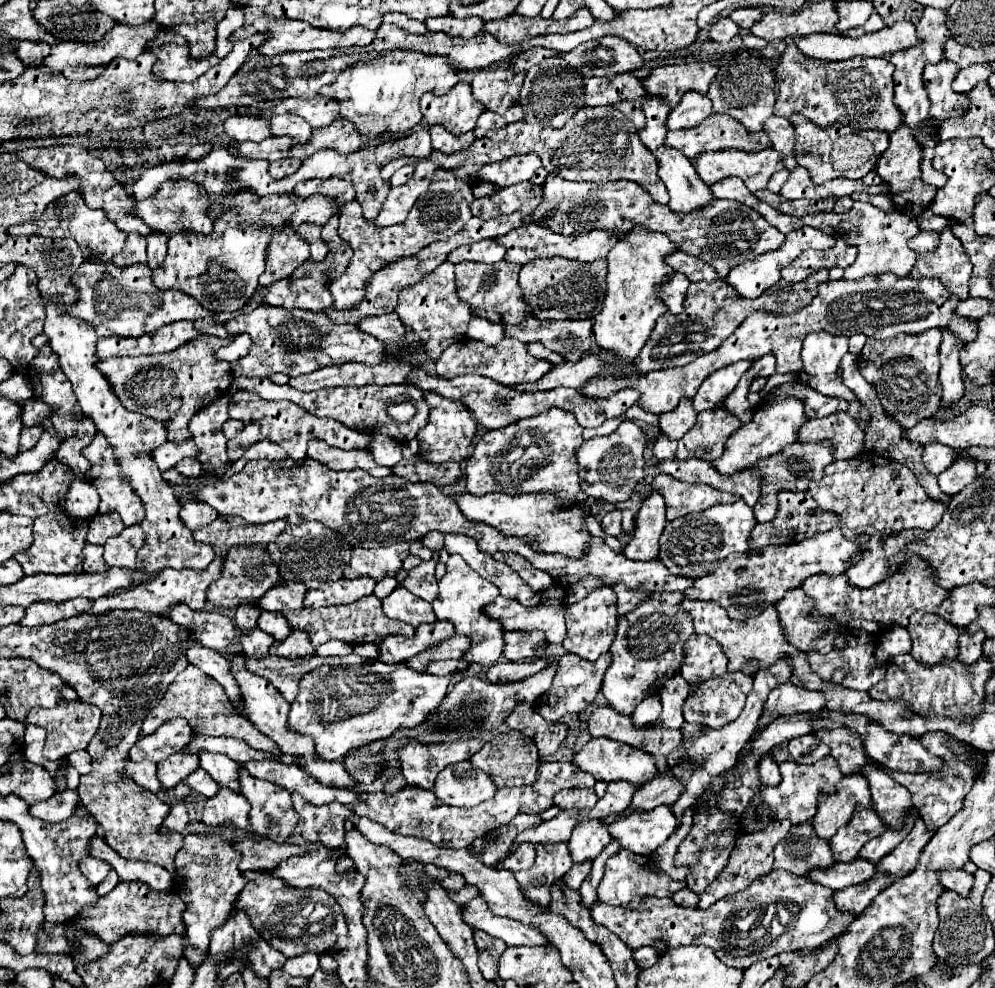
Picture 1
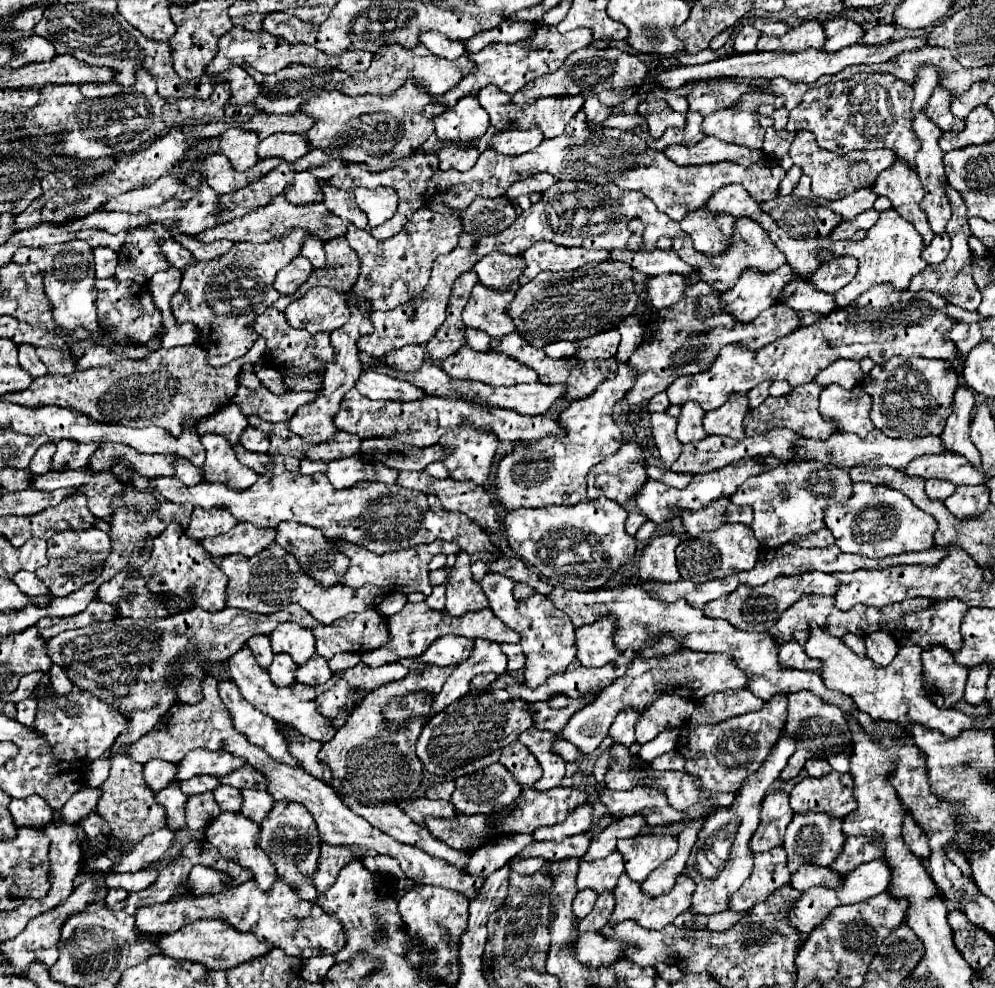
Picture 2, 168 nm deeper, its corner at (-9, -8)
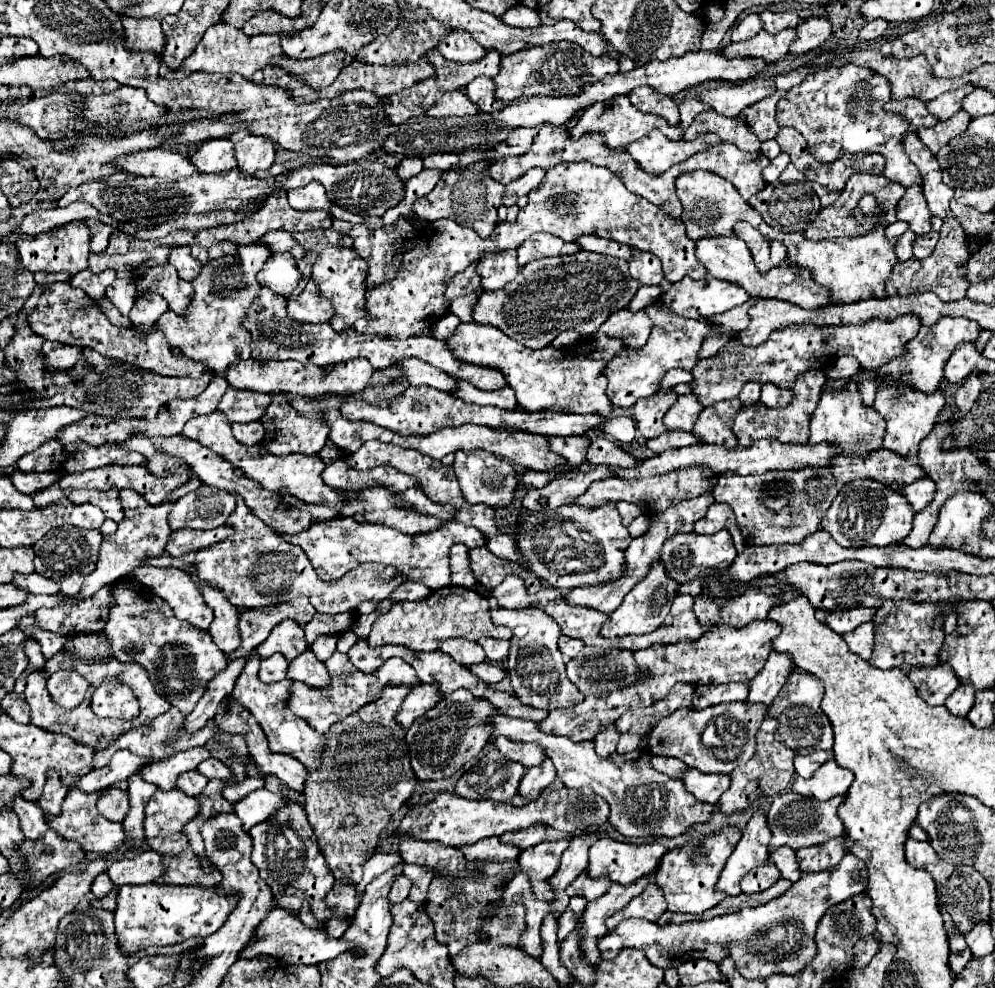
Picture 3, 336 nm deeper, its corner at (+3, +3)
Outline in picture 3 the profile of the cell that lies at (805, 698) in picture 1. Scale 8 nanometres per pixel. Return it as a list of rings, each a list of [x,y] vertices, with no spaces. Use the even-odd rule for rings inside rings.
[[[722,828],[712,838],[706,838],[706,842],[700,848],[690,846],[690,848],[666,852],[666,856],[662,858],[662,864],[656,872],[656,884],[662,888],[670,912],[702,914],[726,898],[722,892],[716,890],[716,882],[720,878],[720,872],[722,872],[728,856],[736,848],[736,842],[740,840],[740,836],[742,836],[740,830],[736,830],[736,828]]]

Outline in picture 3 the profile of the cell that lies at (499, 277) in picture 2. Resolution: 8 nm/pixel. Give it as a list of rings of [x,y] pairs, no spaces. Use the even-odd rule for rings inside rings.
[[[516,250],[484,254],[478,260],[476,272],[482,278],[482,288],[484,290],[500,290],[500,288],[504,288],[520,272],[520,266],[516,262]]]

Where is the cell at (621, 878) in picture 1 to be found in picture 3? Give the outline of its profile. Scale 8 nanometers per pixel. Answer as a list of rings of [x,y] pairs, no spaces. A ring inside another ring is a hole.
[[[650,882],[646,890],[640,896],[636,896],[624,910],[612,914],[606,920],[606,926],[608,930],[614,930],[622,920],[628,920],[628,918],[644,918],[644,920],[656,922],[664,912],[666,912],[666,900],[662,896],[662,890],[654,882]]]

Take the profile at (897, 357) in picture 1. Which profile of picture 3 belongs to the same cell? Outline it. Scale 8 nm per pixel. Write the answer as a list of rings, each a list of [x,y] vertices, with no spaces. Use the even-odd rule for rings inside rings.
[[[882,386],[878,390],[876,402],[874,402],[874,410],[886,420],[888,428],[886,428],[886,438],[884,438],[884,448],[892,450],[904,458],[916,458],[918,446],[920,442],[930,434],[930,430],[936,424],[938,414],[942,412],[946,404],[946,394],[942,390],[936,390],[934,394],[922,394],[918,390],[890,390],[890,386]]]

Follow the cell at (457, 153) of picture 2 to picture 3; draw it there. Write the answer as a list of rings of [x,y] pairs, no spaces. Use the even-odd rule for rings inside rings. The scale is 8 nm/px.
[[[430,154],[424,158],[426,168],[438,168],[438,170],[450,170],[458,164],[458,154]]]

